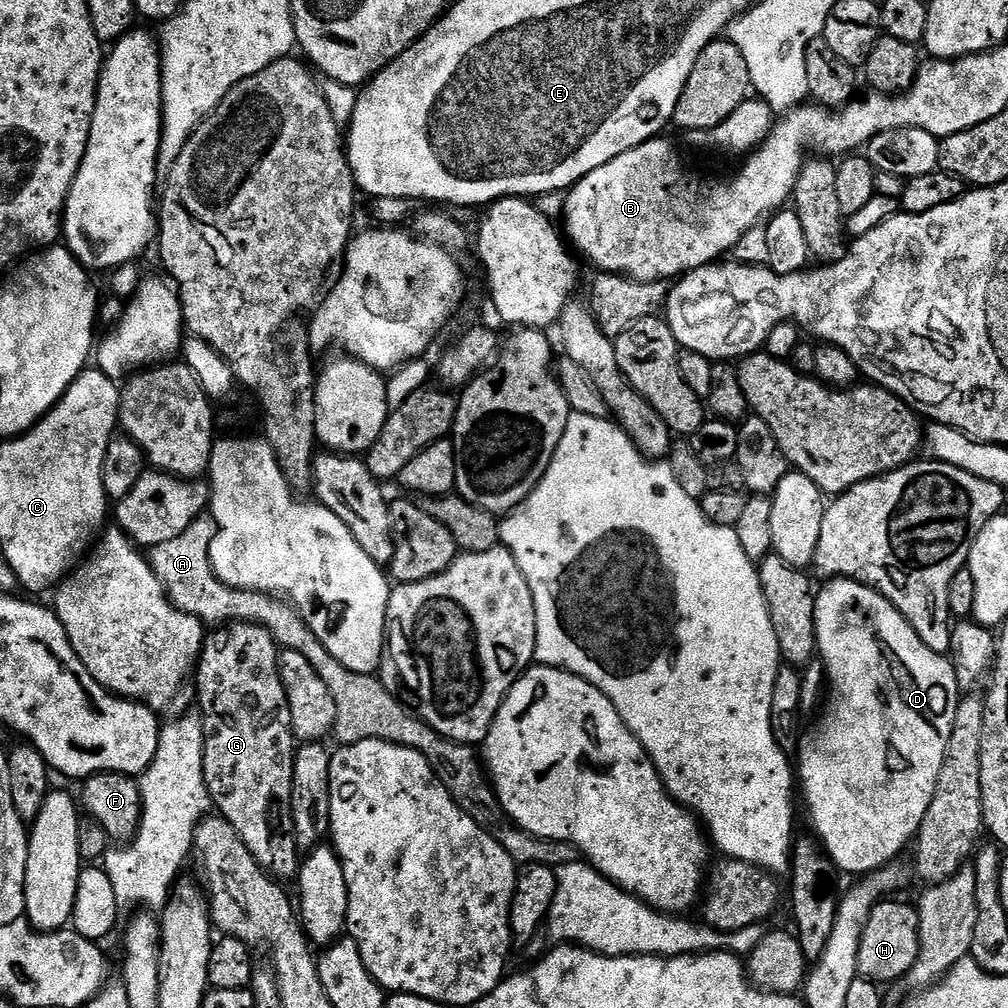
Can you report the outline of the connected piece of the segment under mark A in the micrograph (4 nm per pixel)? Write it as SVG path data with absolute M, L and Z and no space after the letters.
M203 519L195 520L178 538L170 538L170 542L162 542L155 545L150 553L151 566L156 571L174 607L190 615L194 615L208 626L224 626L229 622L243 622L246 624L260 624L268 632L275 633L279 624L284 624L288 620L288 615L293 615L294 608L287 599L277 598L275 595L266 592L252 592L247 588L232 588L229 584L224 584L216 577L216 571L212 568L212 563L208 557L208 551L212 545L212 532L204 525Z

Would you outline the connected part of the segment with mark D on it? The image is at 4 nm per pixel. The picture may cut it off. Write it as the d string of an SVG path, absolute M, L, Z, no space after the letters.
M832 578L828 584L816 593L816 646L819 659L824 665L826 684L830 691L823 705L824 717L813 723L812 736L807 736L808 744L798 744L798 784L804 787L804 800L808 803L808 816L812 819L811 831L818 837L819 843L828 854L829 860L837 869L844 872L859 872L865 874L889 865L897 859L904 847L913 843L914 837L920 830L920 823L926 814L927 808L934 798L935 786L938 785L938 776L942 771L943 758L946 756L947 743L950 742L951 730L954 726L955 712L962 699L960 692L961 677L956 675L956 665L944 654L930 650L922 638L910 626L906 617L892 605L888 599L867 584L860 584L856 580Z

